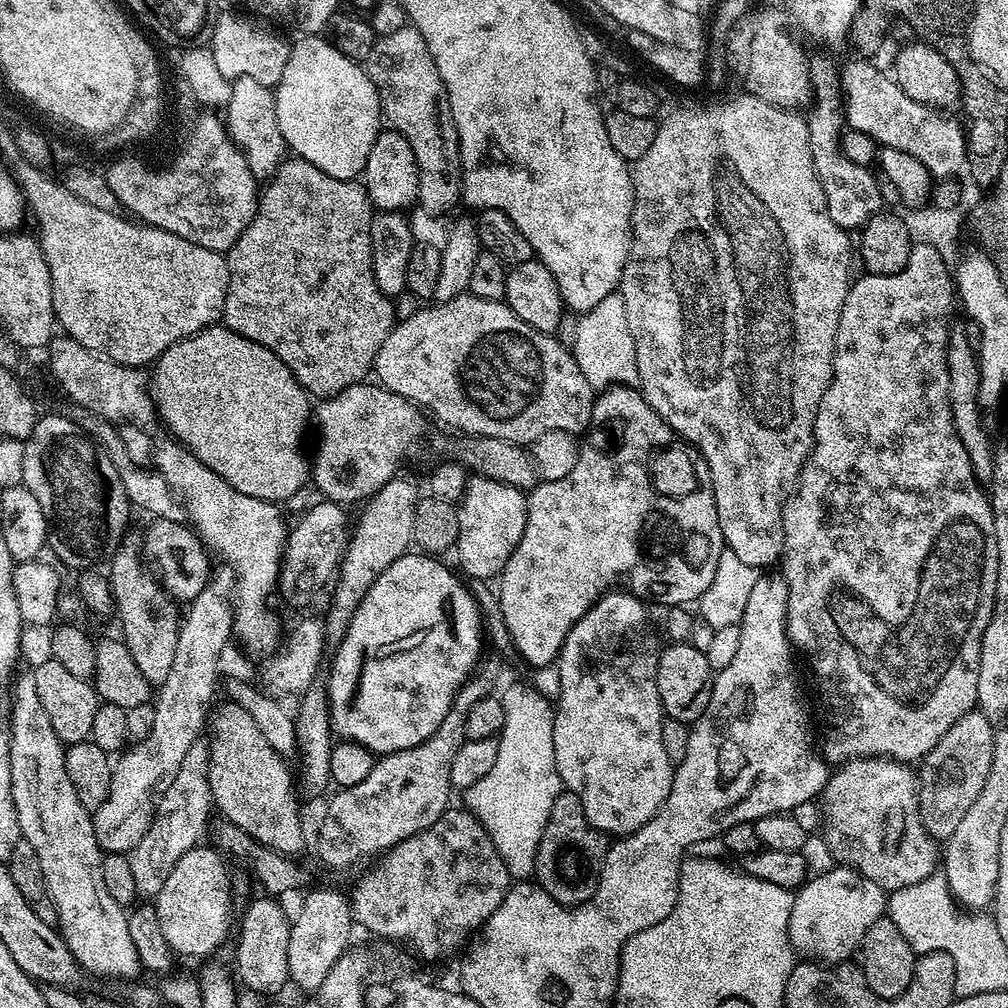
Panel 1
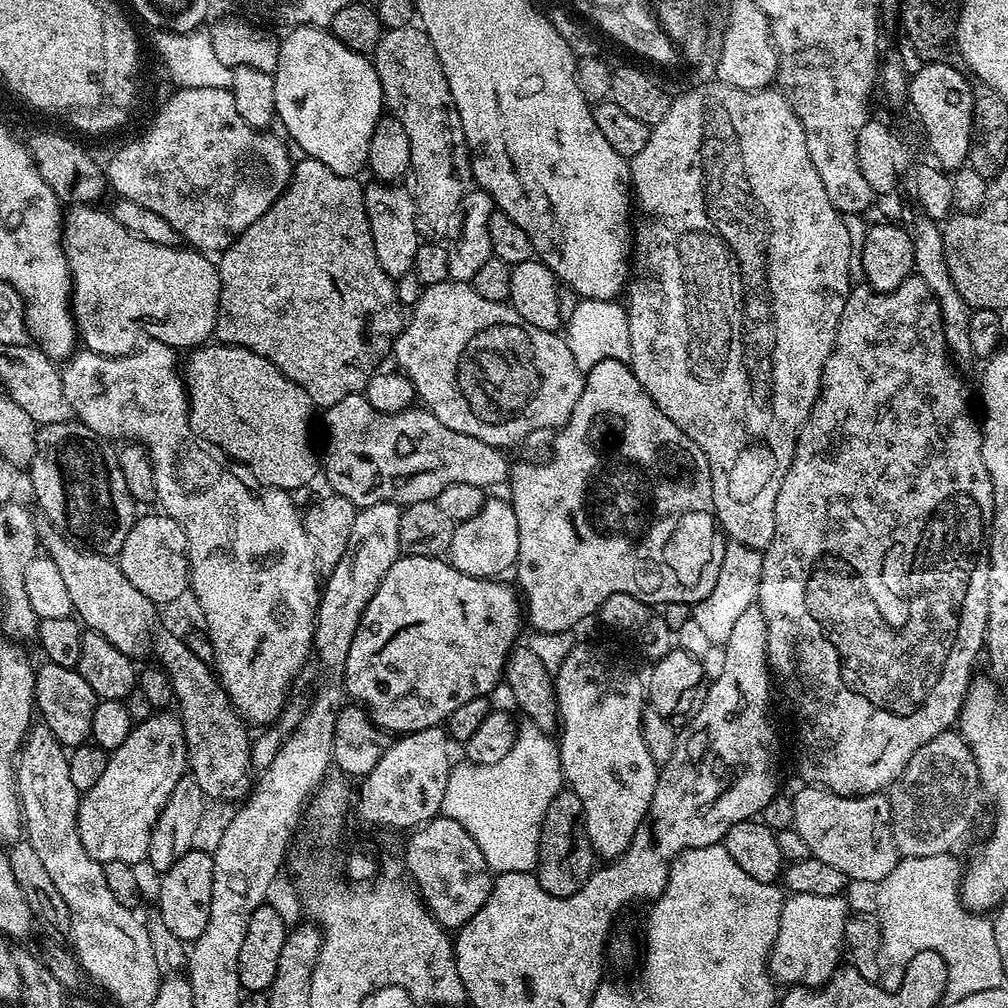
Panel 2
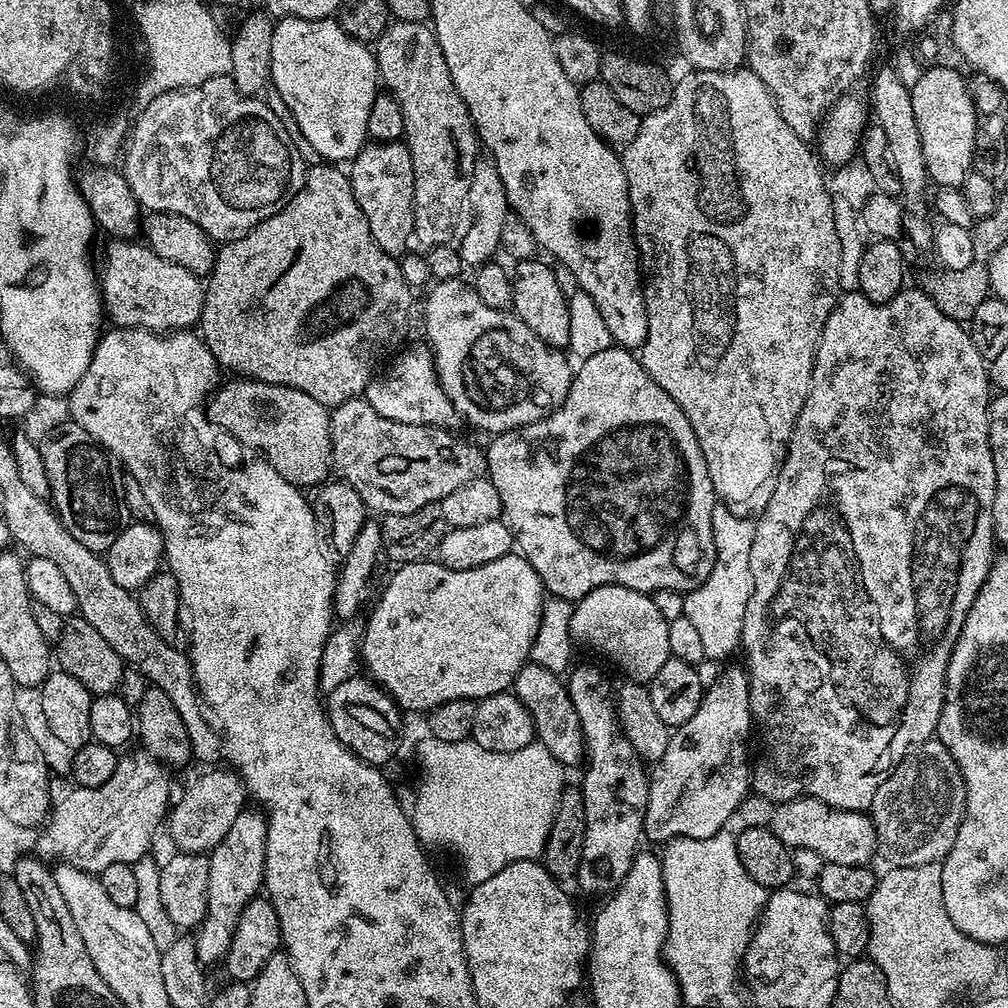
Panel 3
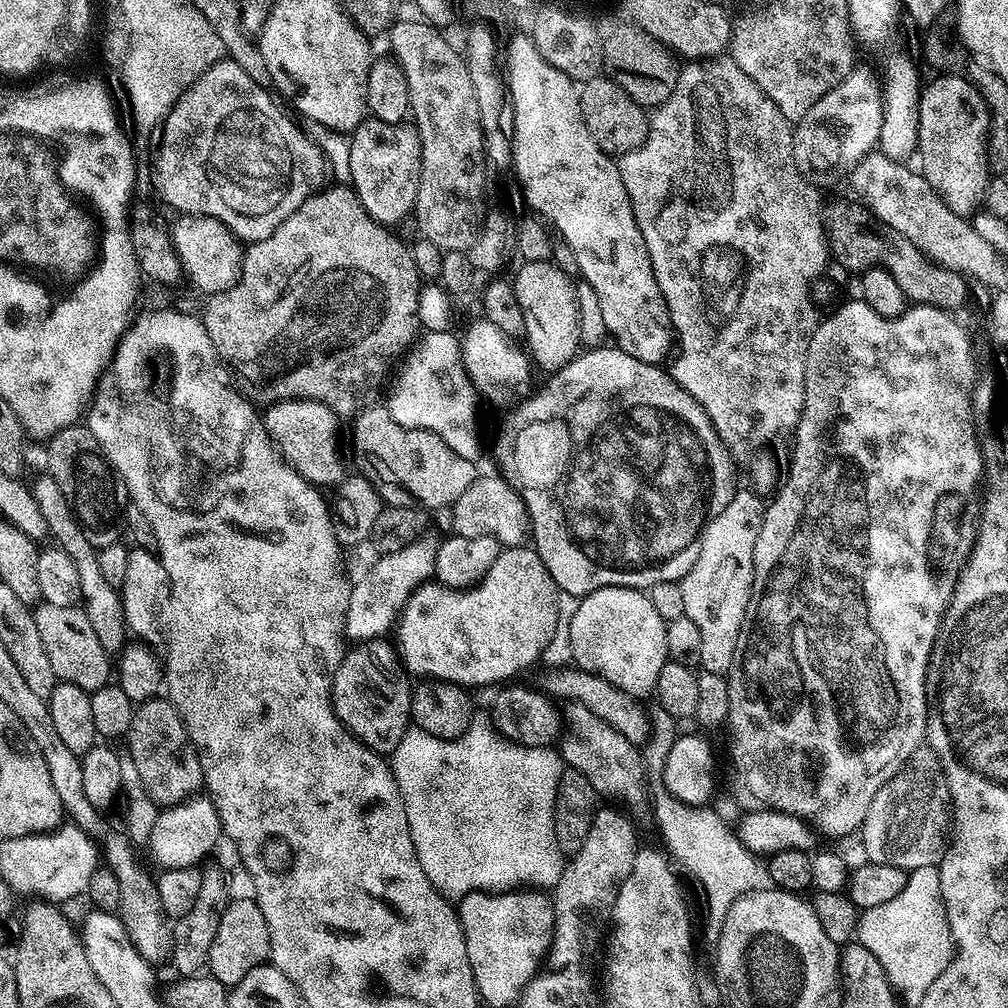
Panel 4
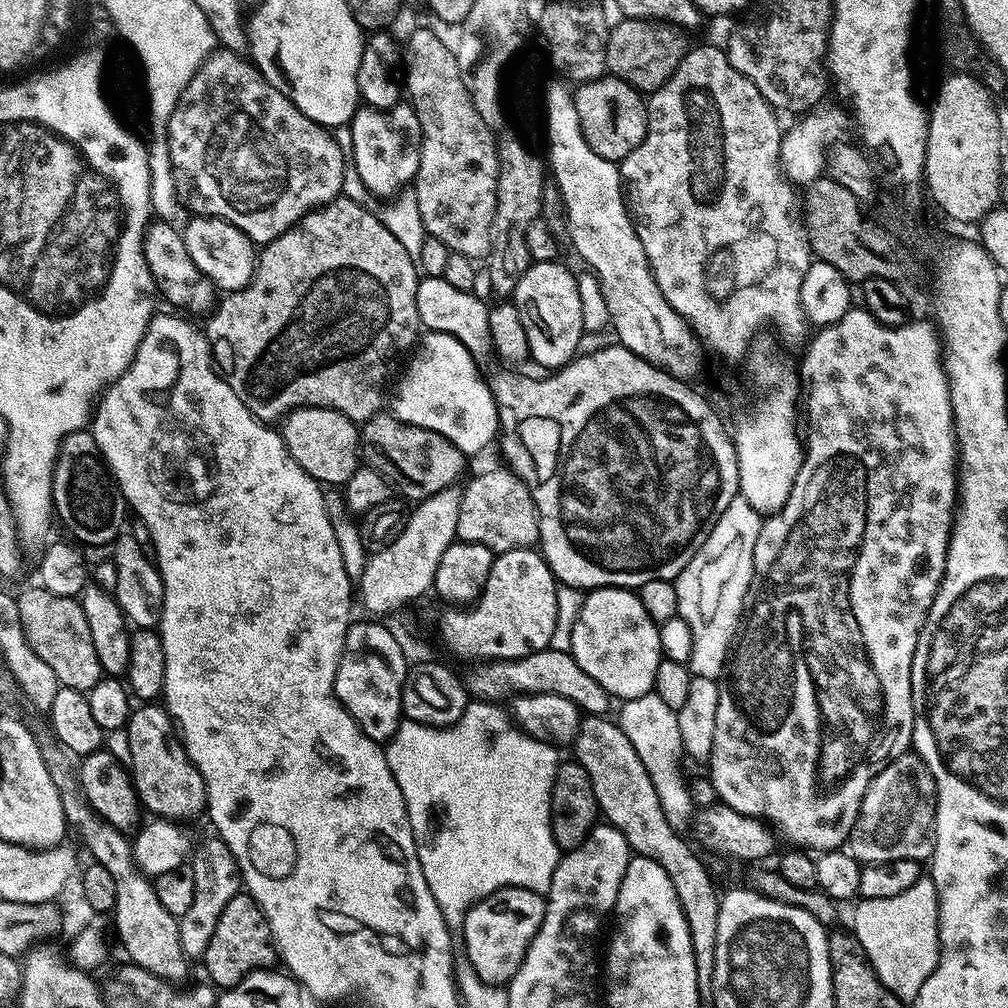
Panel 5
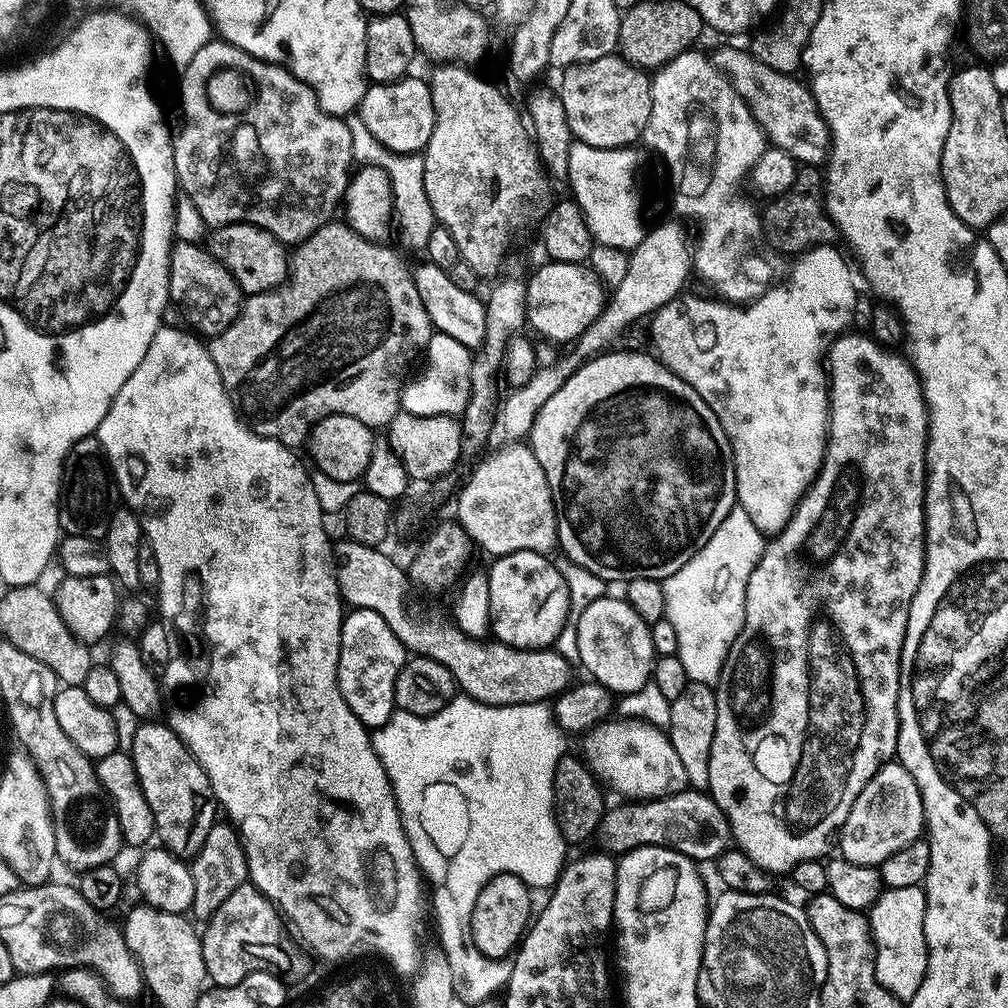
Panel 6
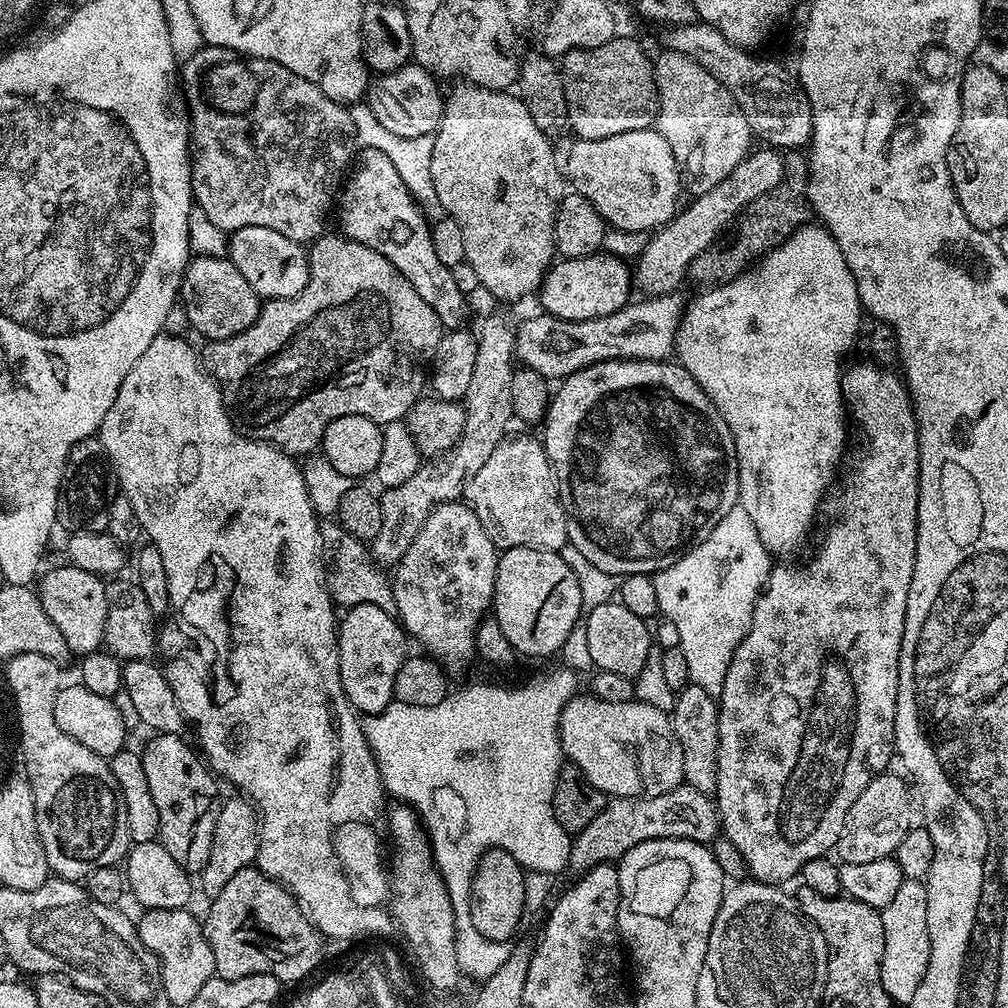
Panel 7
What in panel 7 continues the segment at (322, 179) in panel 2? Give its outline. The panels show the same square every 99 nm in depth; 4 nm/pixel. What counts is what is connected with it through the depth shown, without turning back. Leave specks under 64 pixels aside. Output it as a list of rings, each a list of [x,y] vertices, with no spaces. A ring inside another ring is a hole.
[[[325,234],[313,240],[308,253],[308,281],[297,296],[285,300],[265,299],[260,306],[257,320],[246,330],[242,330],[236,337],[226,338],[222,341],[209,340],[202,348],[202,364],[209,376],[220,387],[224,403],[235,423],[253,440],[262,440],[288,453],[293,458],[304,458],[315,453],[320,448],[320,439],[326,434],[326,426],[334,422],[334,418],[342,418],[350,414],[358,414],[370,418],[378,425],[389,424],[392,419],[404,420],[416,401],[421,399],[426,376],[424,380],[424,367],[429,367],[430,361],[437,355],[440,341],[446,329],[441,324],[438,314],[423,299],[414,286],[410,286],[408,279],[391,264],[382,254],[370,250],[353,240],[345,240],[343,235]]]

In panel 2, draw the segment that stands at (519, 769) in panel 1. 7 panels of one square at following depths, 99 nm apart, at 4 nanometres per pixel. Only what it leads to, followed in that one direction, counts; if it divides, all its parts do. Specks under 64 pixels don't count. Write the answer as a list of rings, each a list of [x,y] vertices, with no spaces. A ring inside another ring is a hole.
[[[524,722],[517,727],[514,746],[502,762],[461,762],[453,767],[442,812],[466,826],[493,873],[532,872],[538,858],[544,815],[565,784],[557,741],[538,726]]]

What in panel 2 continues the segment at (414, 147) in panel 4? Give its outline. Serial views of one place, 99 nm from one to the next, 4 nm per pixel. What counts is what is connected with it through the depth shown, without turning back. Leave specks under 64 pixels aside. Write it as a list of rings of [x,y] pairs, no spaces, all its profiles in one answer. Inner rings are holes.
[[[370,182],[364,184],[366,218],[370,222],[370,234],[374,238],[374,250],[378,254],[378,266],[390,277],[398,277],[412,271],[414,254],[422,237],[416,229],[416,197],[396,182]]]

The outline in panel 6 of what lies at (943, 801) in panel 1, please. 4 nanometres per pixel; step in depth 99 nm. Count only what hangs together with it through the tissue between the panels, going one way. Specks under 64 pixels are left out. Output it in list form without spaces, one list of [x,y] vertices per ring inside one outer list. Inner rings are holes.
[[[898,762],[884,764],[879,772],[866,782],[862,794],[854,798],[854,806],[850,806],[850,814],[846,814],[846,822],[838,833],[838,852],[845,860],[862,866],[878,866],[890,858],[890,854],[898,854],[910,842],[921,839],[925,835],[924,807],[922,794],[918,790],[918,782]]]

